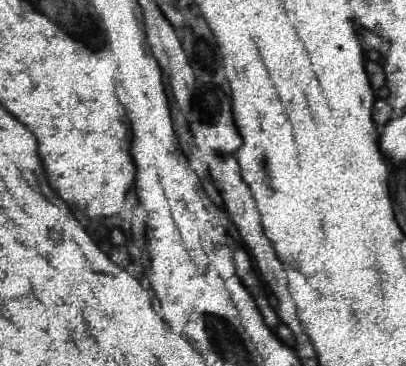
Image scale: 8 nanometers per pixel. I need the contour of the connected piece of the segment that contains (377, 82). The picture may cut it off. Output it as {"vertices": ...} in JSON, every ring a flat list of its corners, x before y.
{"vertices":[[368,62,366,64,366,70,368,70,368,76,370,76,370,82,372,82,372,88,378,90,384,86,386,82,386,74,384,74,384,68,376,62]]}

